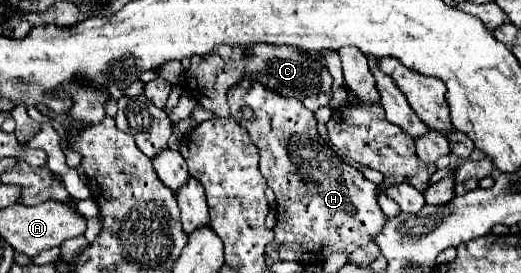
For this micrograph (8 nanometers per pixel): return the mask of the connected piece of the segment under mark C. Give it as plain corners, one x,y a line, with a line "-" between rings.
258,42
250,48
216,48
212,56
196,56
192,58
192,66
186,72
186,84
190,94
194,94
196,102
210,112
214,112
216,118
228,118
228,102
226,92
228,88
236,86
244,78
252,76
254,80
260,80
260,84
272,88
274,92
282,96
298,98
308,110
316,112
318,108
330,104
332,100
332,76
328,68
318,64
314,58
310,58
302,48
296,46
272,46

